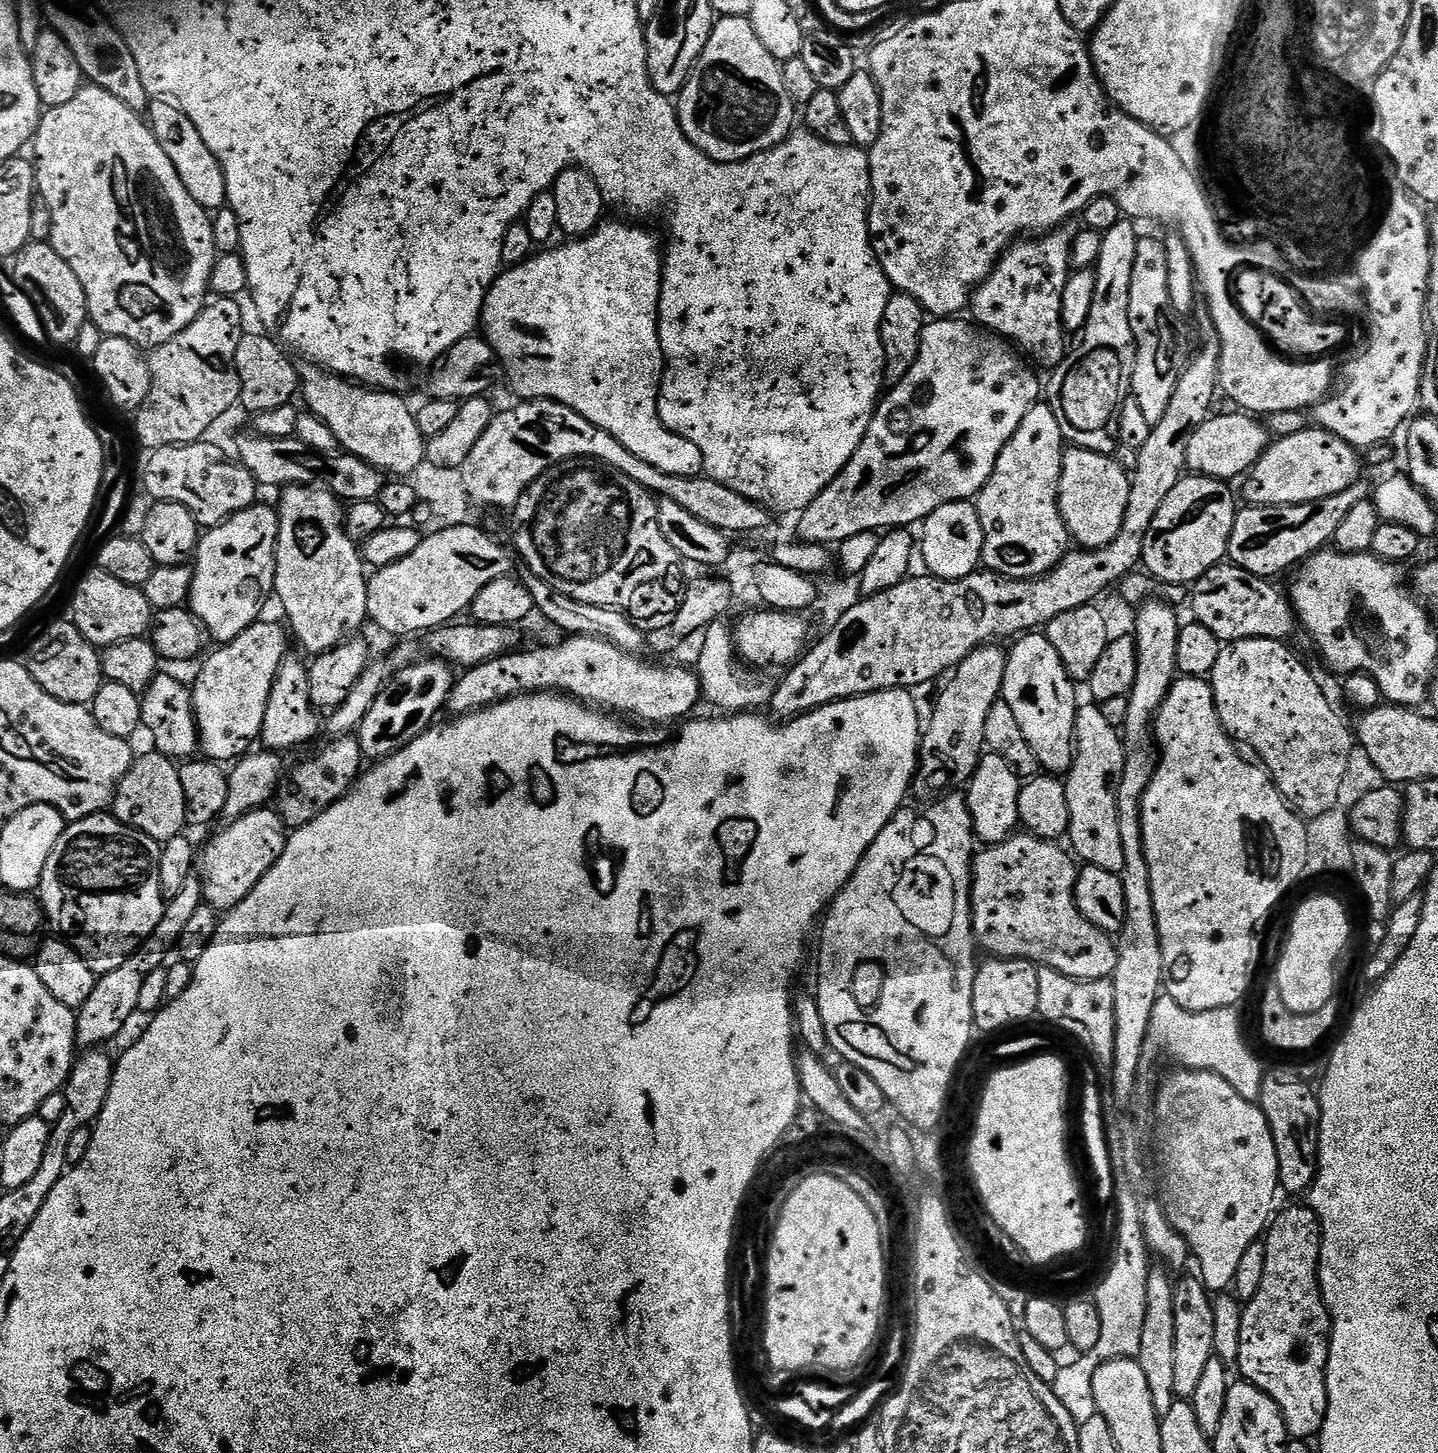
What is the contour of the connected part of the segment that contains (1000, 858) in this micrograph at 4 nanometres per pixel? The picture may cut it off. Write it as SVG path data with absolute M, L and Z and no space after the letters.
M1014 834L1006 842L1001 844L989 844L981 847L975 853L972 861L972 931L976 933L976 943L981 949L984 948L996 958L1007 958L1009 960L1031 960L1037 966L1053 968L1056 972L1066 974L1077 980L1107 980L1116 972L1118 958L1113 937L1104 932L1098 926L1091 924L1082 914L1080 907L1076 905L1076 876L1068 876L1069 853L1060 849L1061 845L1054 840L1043 840L1040 836L1031 834Z

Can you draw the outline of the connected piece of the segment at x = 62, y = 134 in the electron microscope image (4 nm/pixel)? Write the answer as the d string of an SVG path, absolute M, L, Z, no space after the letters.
M82 86L66 106L47 109L41 115L40 126L36 129L34 145L34 167L36 170L36 191L39 199L50 210L52 219L51 246L70 262L70 270L78 274L78 282L82 282L82 290L86 290L88 299L88 319L104 336L126 338L134 342L141 350L160 348L170 338L182 334L198 318L210 296L208 283L210 274L216 265L217 250L212 229L213 217L209 209L202 207L190 194L186 194L186 186L182 186L182 178L178 178L178 170L174 170L174 162L166 158L162 146L158 146L158 138L154 138L151 127L137 112L130 110L125 103L120 103L112 94L95 86Z

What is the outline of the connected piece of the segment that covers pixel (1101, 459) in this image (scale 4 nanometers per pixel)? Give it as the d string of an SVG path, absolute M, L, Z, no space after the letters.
M1069 447L1064 454L1060 475L1060 513L1068 528L1068 535L1081 549L1105 548L1124 525L1126 508L1130 502L1132 481L1112 456L1091 452L1088 448Z

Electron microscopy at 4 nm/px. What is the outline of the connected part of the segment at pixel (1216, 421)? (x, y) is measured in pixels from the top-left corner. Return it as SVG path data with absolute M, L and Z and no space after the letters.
M1231 410L1225 416L1213 414L1208 417L1206 422L1202 422L1202 426L1198 426L1198 430L1194 430L1194 434L1190 438L1190 446L1186 446L1186 462L1188 463L1187 471L1198 476L1209 476L1215 480L1232 482L1235 476L1243 477L1251 472L1252 467L1258 462L1258 458L1265 450L1268 449L1270 443L1270 433L1263 423L1260 424L1255 415L1249 414L1243 410Z

